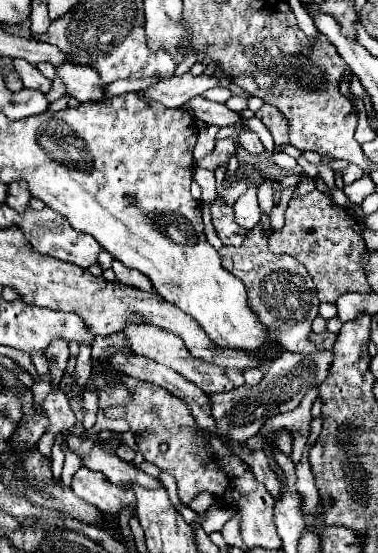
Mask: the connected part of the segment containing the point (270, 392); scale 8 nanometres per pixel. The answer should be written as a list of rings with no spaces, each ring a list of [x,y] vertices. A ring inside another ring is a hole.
[[[285,351],[285,353],[281,353],[279,359],[275,359],[267,367],[265,377],[261,379],[259,385],[255,385],[255,387],[243,385],[229,393],[209,393],[207,397],[211,401],[211,415],[215,419],[217,433],[227,441],[245,443],[249,437],[257,435],[257,431],[269,417],[273,417],[277,413],[293,411],[311,387],[321,385],[329,375],[331,361],[333,361],[331,351],[317,351],[313,355]]]

